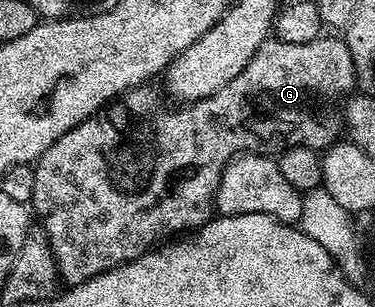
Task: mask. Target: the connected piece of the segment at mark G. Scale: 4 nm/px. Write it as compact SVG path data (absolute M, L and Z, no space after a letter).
M272 36L267 42L260 45L258 52L254 52L250 64L246 64L246 68L242 68L242 72L238 72L238 76L234 76L234 80L230 80L230 84L226 84L226 88L218 88L218 92L214 92L214 96L206 96L197 102L180 104L175 107L177 110L171 110L170 107L164 106L159 92L154 88L155 85L135 86L132 90L127 90L126 93L120 95L119 98L113 98L107 106L97 110L96 113L91 114L86 120L82 120L74 128L70 128L64 136L58 136L58 140L54 140L54 144L50 144L50 148L46 148L43 156L37 158L34 163L34 188L30 206L35 217L39 221L40 218L44 221L42 233L47 238L48 247L52 250L56 261L56 273L59 281L61 283L68 282L64 284L69 287L77 286L102 272L114 269L115 266L121 266L127 262L133 262L135 258L142 257L143 254L153 249L161 239L168 240L173 236L180 236L185 232L199 230L200 227L205 226L214 217L216 189L222 180L222 172L227 168L228 163L239 155L249 152L283 152L292 146L308 146L312 150L320 152L333 146L342 134L340 105L345 95L357 89L357 87L355 88L356 74L358 74L358 68L354 64L354 56L350 56L350 48L343 37L327 38L327 36L321 36L310 40L310 44L286 44L281 42L279 38Z

